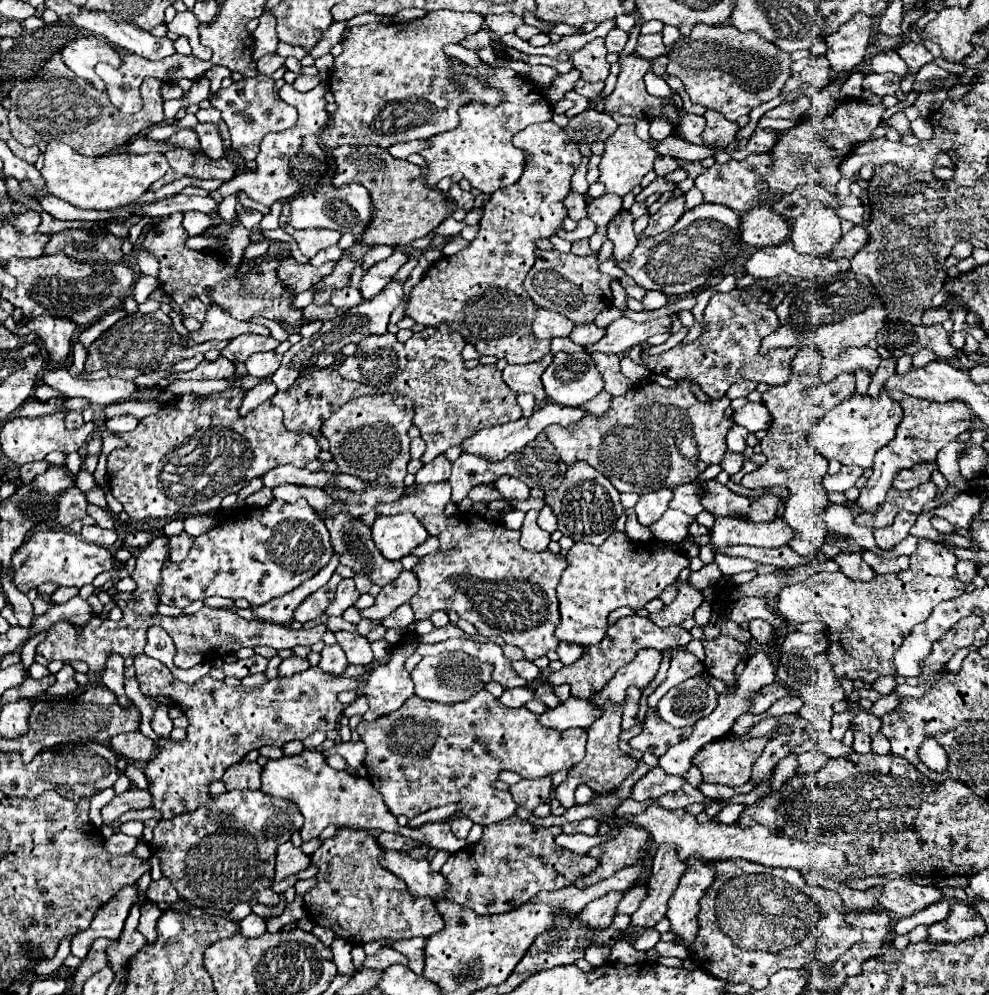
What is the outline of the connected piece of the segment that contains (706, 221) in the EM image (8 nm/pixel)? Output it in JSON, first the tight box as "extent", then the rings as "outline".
{"extent":[619,202,741,296],"outline":[[[703,202],[687,210],[673,228],[653,238],[639,236],[631,260],[619,266],[647,290],[659,290],[667,296],[683,296],[703,288],[719,266],[739,254],[741,244],[741,216],[723,204]]]}

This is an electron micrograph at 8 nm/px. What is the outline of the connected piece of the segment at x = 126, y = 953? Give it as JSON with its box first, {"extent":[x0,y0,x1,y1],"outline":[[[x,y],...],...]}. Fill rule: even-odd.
{"extent":[109,874,151,972],"outline":[[[145,874],[137,880],[137,902],[133,904],[127,920],[125,920],[125,928],[123,928],[123,934],[117,942],[113,942],[113,948],[109,948],[109,964],[111,968],[117,972],[117,968],[121,968],[123,962],[127,962],[133,954],[137,954],[145,944],[145,936],[137,930],[137,924],[139,924],[139,916],[141,916],[141,908],[145,906],[147,902],[147,888],[149,888],[149,882],[151,882],[151,876]]]}

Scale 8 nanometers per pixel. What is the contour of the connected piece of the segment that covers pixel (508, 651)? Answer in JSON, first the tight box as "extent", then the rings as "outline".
{"extent":[495,636,525,662],"outline":[[[500,636],[495,638],[495,642],[497,642],[497,644],[503,648],[503,656],[505,656],[509,662],[515,662],[515,660],[525,658],[525,656],[523,656],[523,652],[521,652],[517,646],[509,646],[509,644],[505,644]]]}

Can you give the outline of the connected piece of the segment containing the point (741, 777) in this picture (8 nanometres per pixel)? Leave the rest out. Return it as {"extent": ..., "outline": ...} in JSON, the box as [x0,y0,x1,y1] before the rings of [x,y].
{"extent":[693,738,767,786],"outline":[[[753,738],[747,742],[711,742],[697,752],[693,764],[701,770],[703,782],[725,784],[725,786],[741,786],[749,780],[751,764],[761,756],[767,738]]]}

